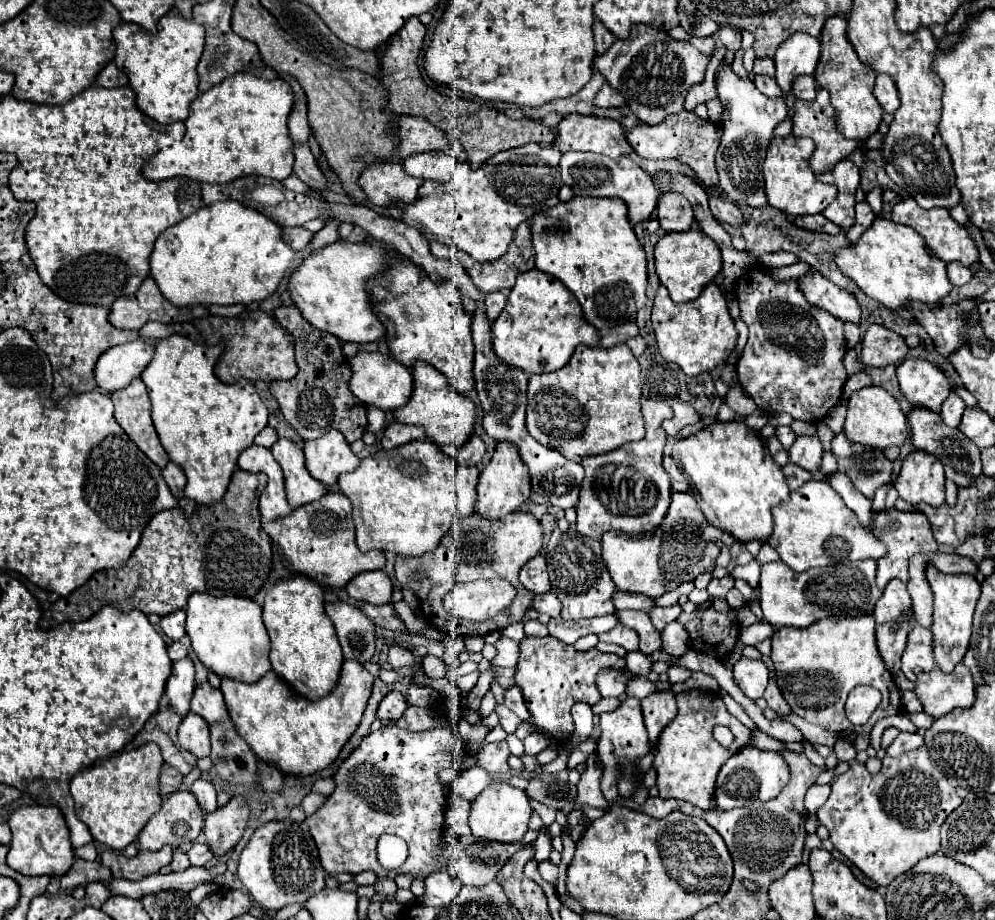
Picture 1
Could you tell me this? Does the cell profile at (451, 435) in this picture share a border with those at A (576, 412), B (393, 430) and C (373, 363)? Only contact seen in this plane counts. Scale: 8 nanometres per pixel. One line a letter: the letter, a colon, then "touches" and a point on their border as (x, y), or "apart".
A: apart
B: touches (414, 424)
C: touches (410, 393)

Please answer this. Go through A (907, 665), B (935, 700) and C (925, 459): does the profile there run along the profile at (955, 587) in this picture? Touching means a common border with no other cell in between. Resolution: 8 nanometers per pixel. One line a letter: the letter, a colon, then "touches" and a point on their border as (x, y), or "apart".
A: touches (932, 647)
B: touches (947, 672)
C: apart

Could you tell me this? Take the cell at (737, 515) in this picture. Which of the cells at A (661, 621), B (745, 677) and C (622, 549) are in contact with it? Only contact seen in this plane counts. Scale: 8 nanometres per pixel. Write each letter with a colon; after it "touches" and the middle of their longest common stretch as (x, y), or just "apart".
A: apart
B: apart
C: touches (707, 520)

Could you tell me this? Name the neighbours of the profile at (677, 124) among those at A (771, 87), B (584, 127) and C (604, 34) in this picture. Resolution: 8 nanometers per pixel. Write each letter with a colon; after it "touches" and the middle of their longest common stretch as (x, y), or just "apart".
A: apart
B: touches (628, 141)
C: apart

